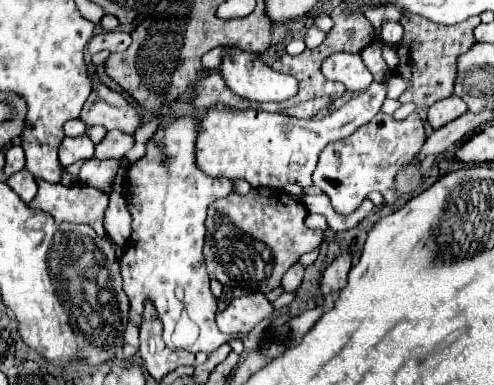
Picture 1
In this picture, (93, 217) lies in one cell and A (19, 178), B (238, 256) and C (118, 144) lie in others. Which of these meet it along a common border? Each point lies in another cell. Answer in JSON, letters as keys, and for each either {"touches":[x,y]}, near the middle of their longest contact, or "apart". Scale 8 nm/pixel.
{"A":{"touches":[36,193]},"B":"apart","C":"apart"}

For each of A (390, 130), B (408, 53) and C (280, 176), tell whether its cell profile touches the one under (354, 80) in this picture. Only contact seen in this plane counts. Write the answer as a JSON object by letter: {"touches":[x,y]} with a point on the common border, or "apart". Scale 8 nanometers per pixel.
{"A":"apart","B":"apart","C":{"touches":[364,90]}}

